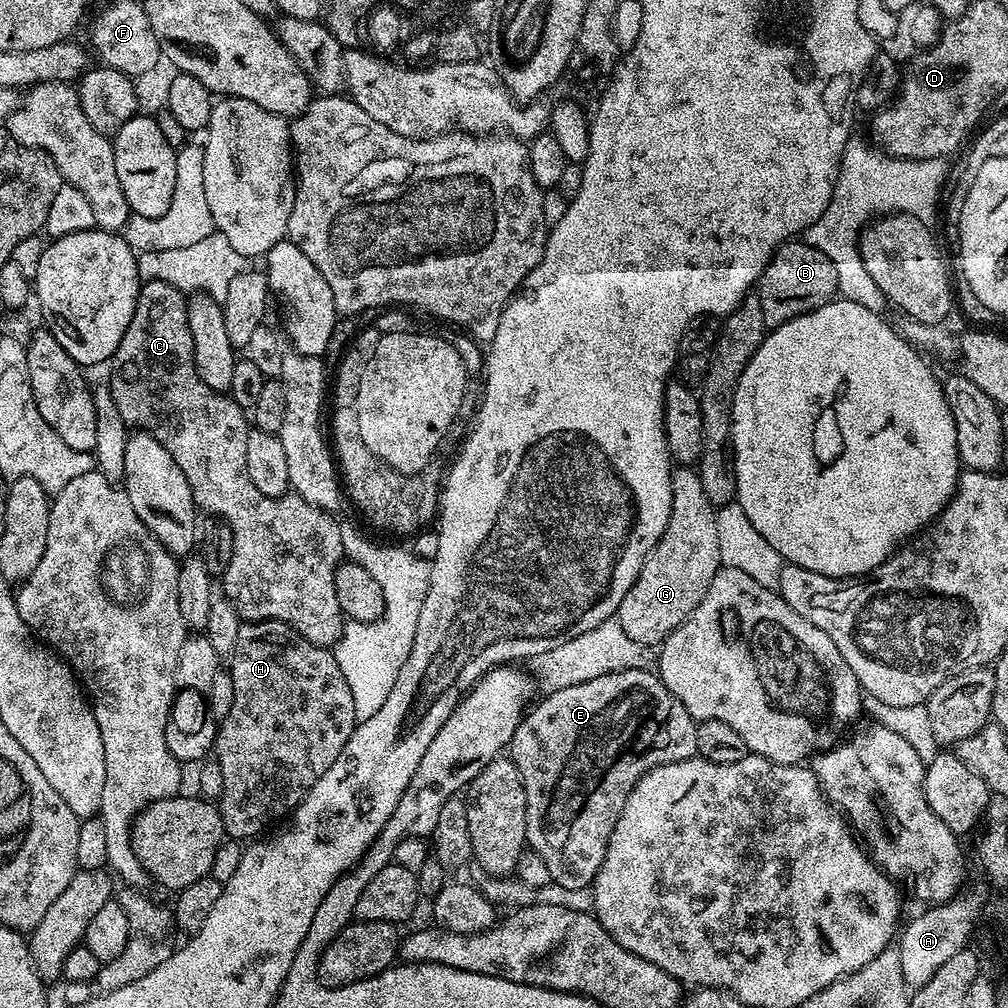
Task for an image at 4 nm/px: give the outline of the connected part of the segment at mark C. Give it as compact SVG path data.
M145 280L141 283L140 293L134 306L134 314L130 318L130 326L126 326L126 334L122 334L122 342L112 356L110 367L112 367L112 377L106 380L106 387L112 391L114 403L118 405L124 423L128 425L129 429L148 432L162 446L166 446L166 454L170 454L170 458L174 458L174 462L178 462L178 470L182 470L182 474L186 474L186 482L190 482L190 490L197 509L201 513L208 512L204 514L209 517L224 520L230 526L234 534L234 554L230 554L230 566L226 566L222 577L223 595L234 606L234 610L238 610L241 621L277 620L298 630L298 634L302 634L302 638L306 638L311 644L317 644L323 648L336 645L340 641L340 635L346 623L346 618L338 606L338 594L334 594L336 567L345 559L340 524L338 520L335 520L337 517L331 512L324 512L318 506L306 502L306 498L295 494L282 496L262 494L262 490L258 490L254 486L254 482L250 482L250 474L246 470L246 438L250 431L249 417L246 415L245 409L240 408L228 394L216 392L210 386L206 386L206 382L202 382L194 362L194 342L190 338L190 326L188 325L188 301L181 289L174 287L170 282L161 280Z

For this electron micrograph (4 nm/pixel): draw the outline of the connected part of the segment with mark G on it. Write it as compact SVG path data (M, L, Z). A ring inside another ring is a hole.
M692 466L673 467L672 505L666 530L650 550L634 586L626 590L615 619L622 622L622 630L634 642L659 646L706 598L706 590L710 590L710 582L714 582L721 567L716 508L702 490L700 473Z

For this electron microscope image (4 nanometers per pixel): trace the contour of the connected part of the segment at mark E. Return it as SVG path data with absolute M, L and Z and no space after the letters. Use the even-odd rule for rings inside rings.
M622 670L621 672L602 674L602 678L590 678L590 682L582 682L578 686L566 686L566 690L548 692L545 697L545 700L536 709L532 708L524 716L517 729L514 730L510 743L510 759L514 762L514 766L518 766L518 774L522 778L522 786L526 794L527 847L538 853L542 862L546 862L553 884L566 890L578 890L579 888L588 888L596 879L598 870L602 866L602 858L606 858L606 846L610 842L614 822L618 822L618 818L626 806L626 798L630 794L630 790L634 790L636 783L652 768L663 764L682 762L696 755L697 721L692 719L686 706L682 706L682 702L678 702L678 698L674 698L674 694L670 694L670 690L666 690L659 675L652 670Z

